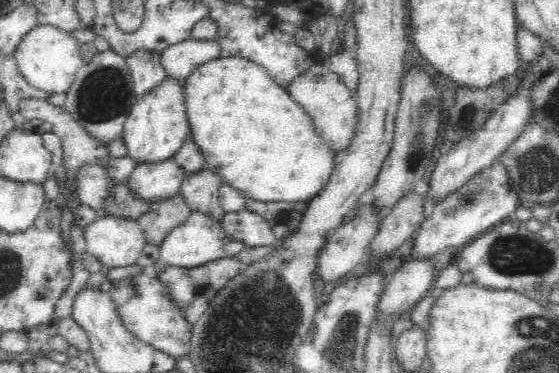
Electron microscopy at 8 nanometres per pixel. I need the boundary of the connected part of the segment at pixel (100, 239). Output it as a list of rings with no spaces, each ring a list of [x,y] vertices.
[[[98,215],[97,219],[84,228],[86,250],[95,256],[104,268],[124,268],[136,265],[142,254],[146,238],[137,221],[108,215]]]

